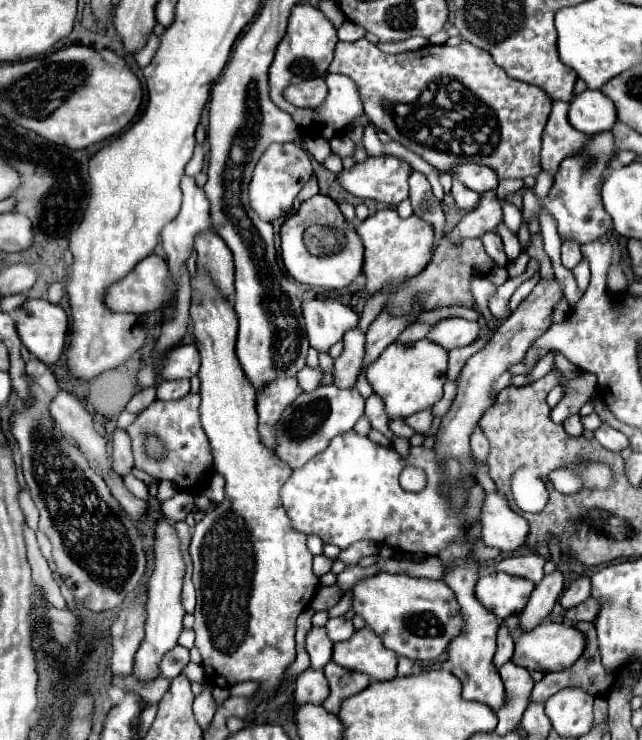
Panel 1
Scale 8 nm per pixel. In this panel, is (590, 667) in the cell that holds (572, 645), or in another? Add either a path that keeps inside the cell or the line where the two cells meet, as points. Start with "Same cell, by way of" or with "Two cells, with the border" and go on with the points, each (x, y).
Two cells, with the border (544, 674), (560, 672), (560, 670), (572, 667), (573, 663), (576, 663), (577, 659), (580, 659), (580, 656), (584, 653), (585, 634), (571, 625)

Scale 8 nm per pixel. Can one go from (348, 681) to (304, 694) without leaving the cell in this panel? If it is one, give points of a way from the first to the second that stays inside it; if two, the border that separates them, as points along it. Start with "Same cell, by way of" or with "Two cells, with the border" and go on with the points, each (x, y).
Two cells, with the border (323, 670), (329, 684), (329, 696), (328, 699), (325, 699), (323, 706)

